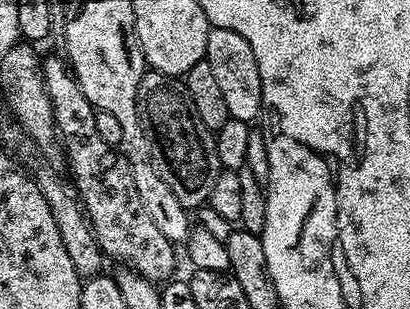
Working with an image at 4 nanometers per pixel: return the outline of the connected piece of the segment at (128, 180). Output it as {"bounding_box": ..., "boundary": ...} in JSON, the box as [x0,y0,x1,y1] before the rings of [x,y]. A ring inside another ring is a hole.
{"bounding_box":[41,56,177,282],"boundary":[[[52,56],[41,63],[46,94],[50,94],[50,106],[54,110],[56,135],[62,145],[63,155],[68,155],[68,168],[72,171],[71,183],[84,212],[92,224],[92,233],[105,257],[121,260],[142,278],[153,282],[173,279],[177,249],[154,226],[154,218],[146,214],[142,198],[134,187],[134,174],[130,174],[128,159],[113,145],[98,138],[96,109],[82,94],[82,86],[76,81],[72,69],[63,59]],[[61,60],[61,61],[60,61]],[[76,183],[76,184],[75,184]]]}

